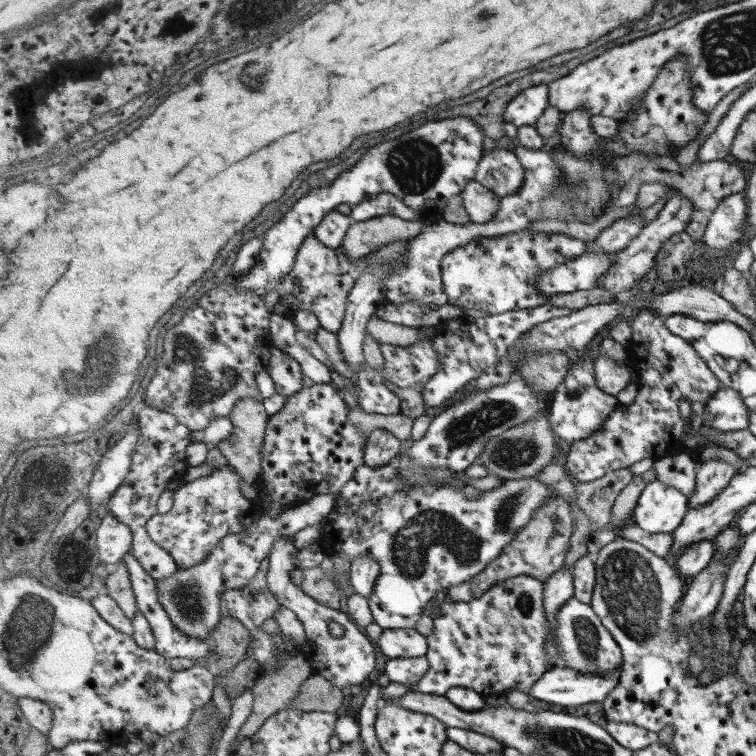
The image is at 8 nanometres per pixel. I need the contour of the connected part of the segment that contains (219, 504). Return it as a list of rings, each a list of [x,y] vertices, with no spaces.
[[[235,468],[213,470],[211,476],[197,478],[194,481],[179,486],[174,492],[173,508],[165,514],[157,513],[149,519],[147,530],[150,537],[165,550],[168,550],[171,557],[177,561],[178,569],[189,569],[195,567],[209,557],[211,552],[219,544],[222,536],[227,534],[244,532],[255,525],[260,513],[253,509],[251,500],[241,494],[241,490],[233,485],[240,480]]]

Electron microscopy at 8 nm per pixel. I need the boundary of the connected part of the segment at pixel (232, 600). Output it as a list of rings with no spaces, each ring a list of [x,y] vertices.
[[[267,557],[262,562],[258,575],[251,579],[246,587],[222,592],[223,616],[233,615],[249,630],[259,628],[267,618],[276,618],[281,604],[268,587],[269,567],[269,557]]]

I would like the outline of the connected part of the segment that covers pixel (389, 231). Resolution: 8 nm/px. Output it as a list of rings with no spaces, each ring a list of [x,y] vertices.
[[[381,216],[360,223],[353,222],[342,247],[351,260],[367,257],[389,242],[414,239],[428,221],[405,220],[397,216]]]

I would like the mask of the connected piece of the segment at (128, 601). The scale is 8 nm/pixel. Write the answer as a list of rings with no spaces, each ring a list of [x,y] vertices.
[[[121,563],[115,572],[105,577],[104,586],[104,592],[118,602],[123,612],[130,619],[135,618],[140,608],[135,598],[130,572],[125,564]]]

